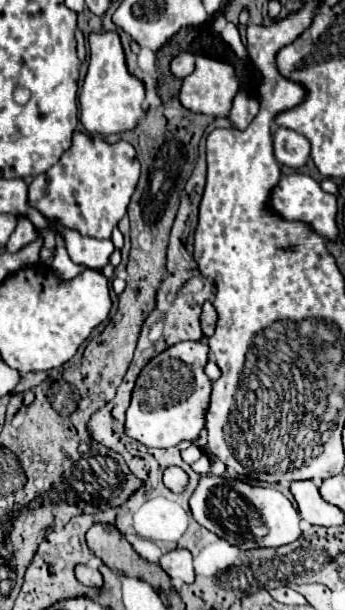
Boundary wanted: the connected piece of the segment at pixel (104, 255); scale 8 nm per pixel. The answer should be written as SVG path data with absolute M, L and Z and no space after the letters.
M47 220L49 230L53 234L61 234L65 240L65 248L75 264L83 264L87 268L103 268L113 254L113 242L111 240L97 240L91 236L81 236L77 230L67 228L59 224L57 220Z

